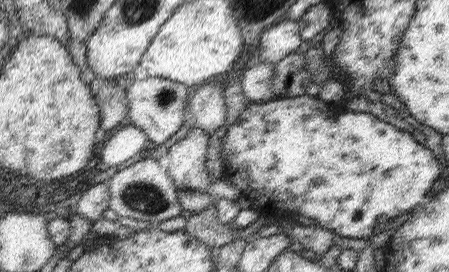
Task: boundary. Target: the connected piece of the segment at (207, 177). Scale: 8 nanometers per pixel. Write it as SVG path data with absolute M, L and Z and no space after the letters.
M198 125L192 127L188 136L169 149L170 153L168 156L171 160L169 169L171 170L171 174L176 178L176 183L182 190L196 189L196 191L211 193L214 197L239 200L245 195L243 191L236 186L236 183L228 179L222 179L220 183L216 183L214 182L214 178L212 178L212 172L210 171L210 167L208 167L208 149L210 149L211 139L212 135L206 133L206 129L202 129L202 127L198 127Z

